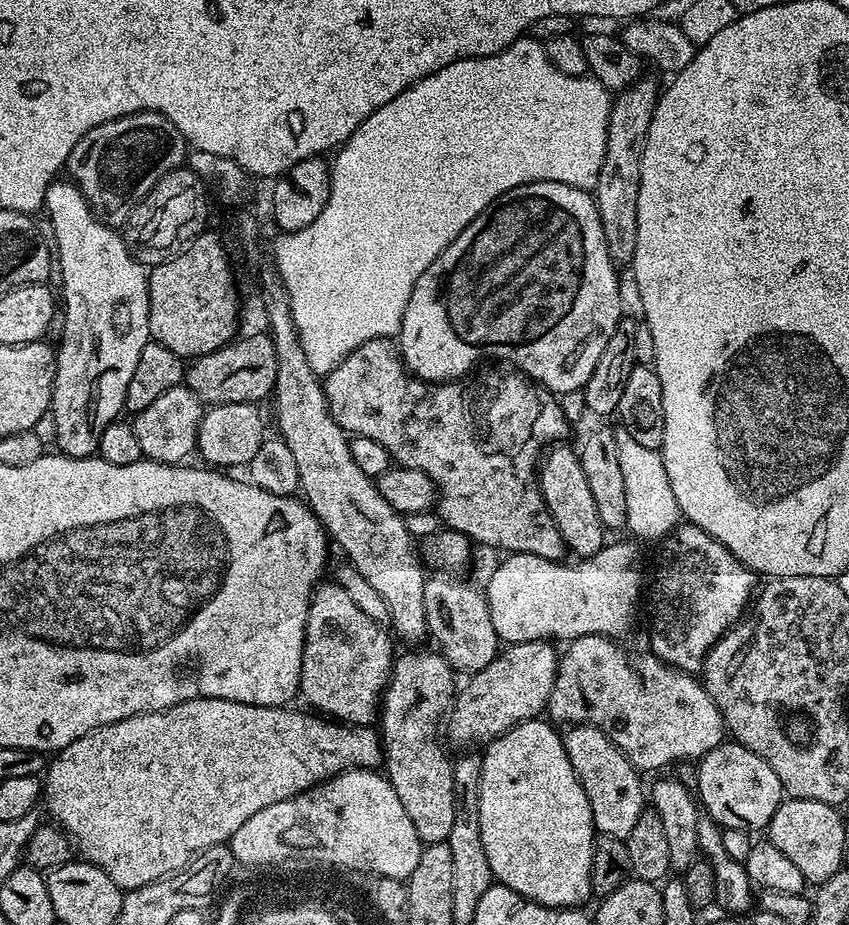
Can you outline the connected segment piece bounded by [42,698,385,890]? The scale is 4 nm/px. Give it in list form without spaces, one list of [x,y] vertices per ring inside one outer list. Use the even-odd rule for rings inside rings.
[[[202,698],[201,700],[187,700],[181,704],[175,704],[167,708],[165,712],[143,712],[137,716],[126,718],[122,722],[114,722],[96,728],[92,732],[87,732],[82,738],[70,742],[70,746],[60,749],[51,757],[42,776],[42,796],[46,804],[48,800],[48,812],[53,816],[49,817],[72,837],[79,855],[87,863],[102,869],[121,890],[131,890],[158,882],[163,876],[183,873],[193,863],[197,854],[204,852],[207,848],[215,848],[230,841],[232,837],[237,835],[239,827],[264,807],[270,807],[276,802],[290,799],[291,796],[296,796],[300,792],[315,787],[325,778],[337,776],[348,769],[369,768],[376,770],[385,763],[384,745],[380,733],[375,727],[348,727],[340,722],[329,722],[316,714],[303,716],[300,712],[291,712],[292,710],[288,706],[271,708],[270,706],[243,704],[233,700]]]

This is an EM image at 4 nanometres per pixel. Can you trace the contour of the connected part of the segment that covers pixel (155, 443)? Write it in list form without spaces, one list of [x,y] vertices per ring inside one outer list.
[[[183,383],[166,390],[166,394],[160,395],[151,406],[146,406],[146,410],[135,413],[131,426],[134,434],[138,434],[143,459],[159,464],[184,464],[187,456],[196,452],[198,426],[205,411],[204,401],[188,388],[187,383]]]

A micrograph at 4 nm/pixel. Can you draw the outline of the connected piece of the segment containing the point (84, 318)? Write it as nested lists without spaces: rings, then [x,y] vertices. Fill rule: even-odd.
[[[63,178],[53,179],[49,184],[46,194],[44,195],[43,211],[48,212],[48,220],[52,223],[52,236],[56,239],[56,248],[54,244],[54,256],[58,261],[58,272],[60,268],[60,280],[64,283],[64,300],[62,296],[62,320],[64,316],[64,329],[60,332],[60,348],[55,349],[56,354],[56,377],[52,387],[52,407],[50,409],[54,423],[57,426],[58,434],[56,435],[55,447],[65,456],[73,456],[79,460],[91,457],[96,452],[98,442],[102,438],[102,430],[110,426],[112,421],[117,419],[125,411],[124,403],[126,402],[126,386],[130,386],[130,377],[133,376],[134,370],[138,367],[138,357],[142,355],[142,346],[150,343],[150,302],[148,301],[148,272],[145,265],[139,260],[132,257],[132,251],[126,246],[123,235],[113,225],[104,224],[92,212],[80,188],[72,183],[71,179]]]

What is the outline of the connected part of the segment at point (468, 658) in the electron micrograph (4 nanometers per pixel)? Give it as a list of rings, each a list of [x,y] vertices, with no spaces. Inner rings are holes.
[[[436,570],[425,579],[426,586],[426,622],[428,623],[428,636],[436,639],[435,647],[441,656],[445,656],[448,665],[457,673],[468,672],[475,674],[486,670],[490,662],[494,662],[502,651],[500,635],[494,630],[494,622],[490,622],[490,606],[488,597],[480,592],[468,580],[459,580],[459,575],[449,574],[444,570]]]

